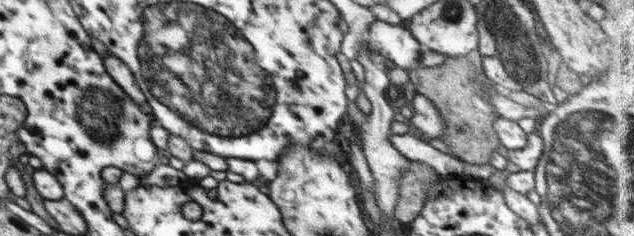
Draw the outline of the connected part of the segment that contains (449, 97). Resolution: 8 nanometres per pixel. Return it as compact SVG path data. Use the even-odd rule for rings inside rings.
M463 55L462 57L446 57L444 63L436 67L421 66L407 71L410 76L410 87L415 90L416 96L426 96L440 110L441 116L445 119L446 134L441 140L451 148L460 160L467 162L469 165L490 164L491 155L500 144L500 138L493 125L499 115L490 103L490 95L497 93L494 87L495 83L487 77L483 70L483 64L482 67L475 66L471 63L468 55ZM484 86L490 86L492 89L490 94L485 92L486 88Z

